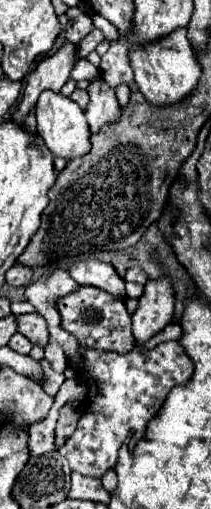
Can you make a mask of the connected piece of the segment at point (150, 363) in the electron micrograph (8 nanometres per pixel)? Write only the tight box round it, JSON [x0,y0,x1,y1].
[26,270,192,478]

